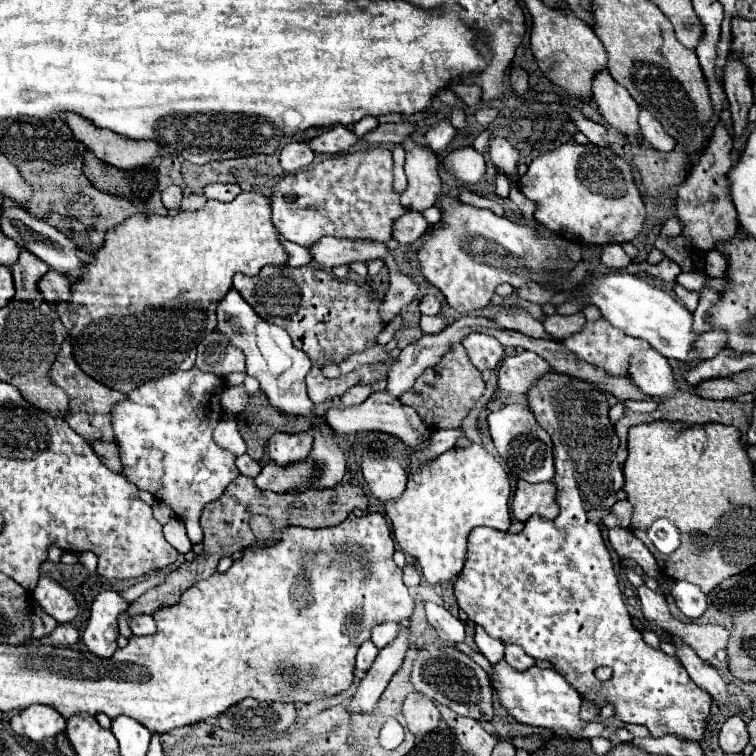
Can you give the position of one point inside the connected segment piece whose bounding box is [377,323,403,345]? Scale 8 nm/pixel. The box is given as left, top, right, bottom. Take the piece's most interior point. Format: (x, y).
(386, 335)

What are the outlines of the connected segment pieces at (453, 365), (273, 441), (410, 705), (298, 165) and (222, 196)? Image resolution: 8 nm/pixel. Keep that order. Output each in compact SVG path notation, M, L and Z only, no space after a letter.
M457 343L435 367L427 369L415 381L415 385L399 397L399 401L407 407L413 407L429 431L455 429L455 427L461 427L463 419L475 407L483 391L485 391L485 381L481 373L475 371L475 367L469 363L467 351L461 347L461 343Z
M275 433L271 435L267 449L271 461L277 465L293 465L299 461L305 461L311 455L313 447L313 433L297 433L297 435L285 435L285 433Z
M413 691L403 701L403 717L411 733L429 733L439 725L439 709L425 695Z
M291 141L289 145L283 147L283 151L279 155L279 165L285 173L293 173L293 171L299 171L305 165L313 163L313 159L315 159L315 155L313 155L313 151L309 149L307 143Z
M205 185L205 199L217 199L217 201L233 201L241 193L239 185Z

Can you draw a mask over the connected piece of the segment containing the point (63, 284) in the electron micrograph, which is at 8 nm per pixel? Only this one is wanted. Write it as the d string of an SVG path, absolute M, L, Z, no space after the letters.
M49 271L47 275L43 275L43 279L39 281L39 291L43 295L43 299L51 305L57 305L59 301L67 301L71 299L71 279Z

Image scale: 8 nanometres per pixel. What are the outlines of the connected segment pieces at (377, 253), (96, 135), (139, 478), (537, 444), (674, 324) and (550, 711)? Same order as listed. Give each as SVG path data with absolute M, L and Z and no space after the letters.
M325 237L317 241L309 251L313 255L313 261L325 269L333 269L337 265L351 265L351 263L367 265L369 261L391 255L391 249L383 243L351 241L339 237Z
M75 113L67 115L67 125L71 127L73 135L97 155L97 159L103 159L103 163L111 163L121 171L133 171L151 165L153 159L159 157L159 145L155 141L133 141L115 135L113 131L97 129L91 121Z
M193 367L191 371L143 383L113 409L115 443L125 465L123 475L139 489L151 491L165 501L175 515L183 515L193 543L203 539L199 527L201 509L209 501L219 499L225 487L239 475L235 455L217 447L211 437L213 427L221 419L219 397L223 389L225 381L221 377Z
M519 403L505 405L499 411L489 413L487 423L489 423L489 433L491 433L491 439L495 443L495 449L501 455L505 467L513 475L517 475L519 479L525 479L529 483L553 479L553 443L551 443L551 437L535 421L535 415L527 405L519 405Z
M609 273L589 281L581 293L589 297L589 303L599 307L601 315L613 327L625 331L627 335L649 341L649 345L667 359L677 359L683 363L693 361L691 353L695 351L695 339L699 337L693 331L693 313L687 311L685 305L673 299L667 291L653 287L629 273Z
M505 661L497 663L493 667L493 671L495 673L493 673L491 683L499 693L501 705L519 723L543 727L543 729L549 729L557 735L563 735L563 731L565 731L573 739L581 739L581 731L587 725L587 721L583 721L579 717L581 695L567 683L567 679L563 679L561 673L557 673L553 669L541 669L541 667L531 667L527 671L515 671Z

